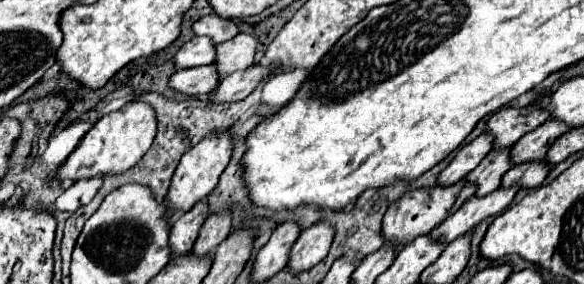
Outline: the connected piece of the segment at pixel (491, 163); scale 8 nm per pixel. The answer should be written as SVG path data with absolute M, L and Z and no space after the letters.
M510 149L490 151L476 169L472 169L464 181L476 185L476 197L484 197L500 187L502 175L510 169Z

